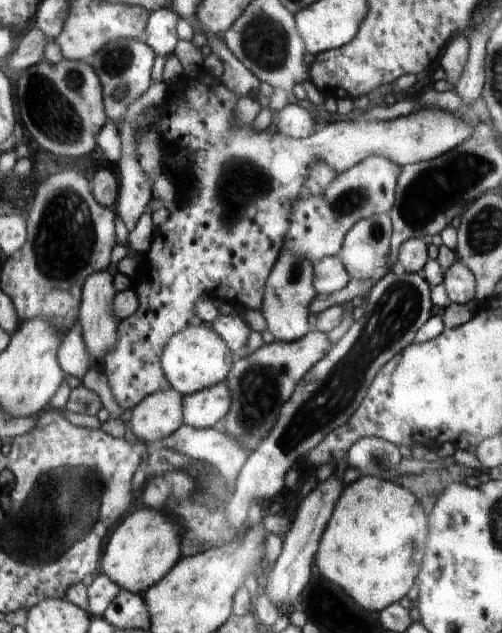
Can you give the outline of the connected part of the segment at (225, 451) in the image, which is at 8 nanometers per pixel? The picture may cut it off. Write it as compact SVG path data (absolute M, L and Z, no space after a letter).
M183 424L181 430L163 440L163 444L173 452L187 454L197 462L207 462L219 468L231 488L237 486L243 466L251 456L243 446L239 446L233 438L229 438L217 428L197 430L193 426Z

